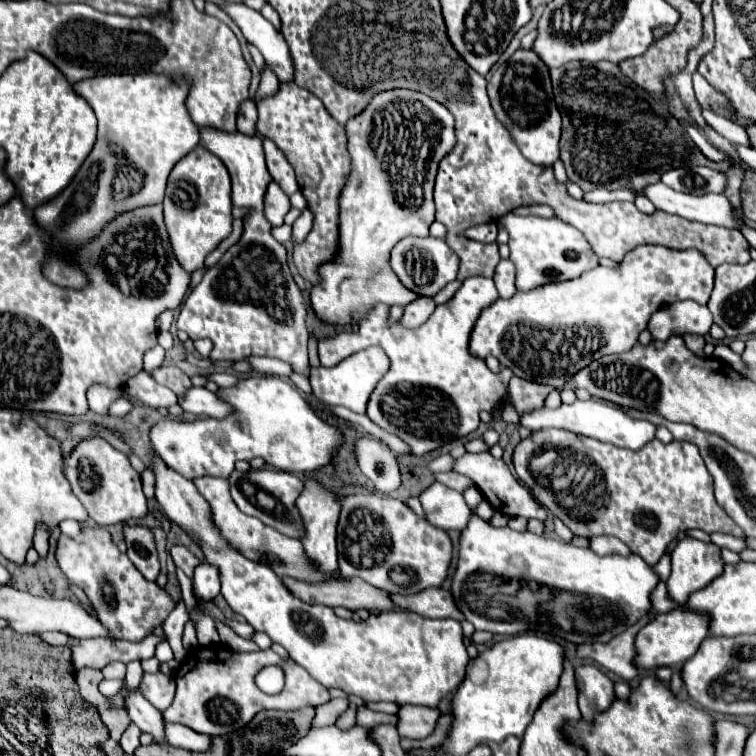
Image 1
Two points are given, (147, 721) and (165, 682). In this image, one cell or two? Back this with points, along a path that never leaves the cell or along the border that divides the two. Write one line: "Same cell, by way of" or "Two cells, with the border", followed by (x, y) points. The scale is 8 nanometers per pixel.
Two cells, with the border (139, 688), (141, 694), (148, 701), (150, 701), (152, 705), (155, 705), (161, 712), (163, 712)

